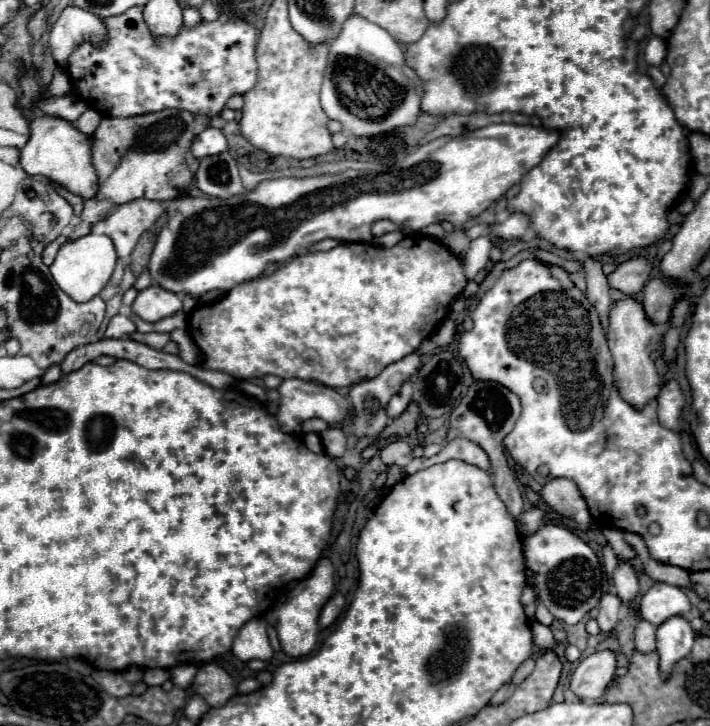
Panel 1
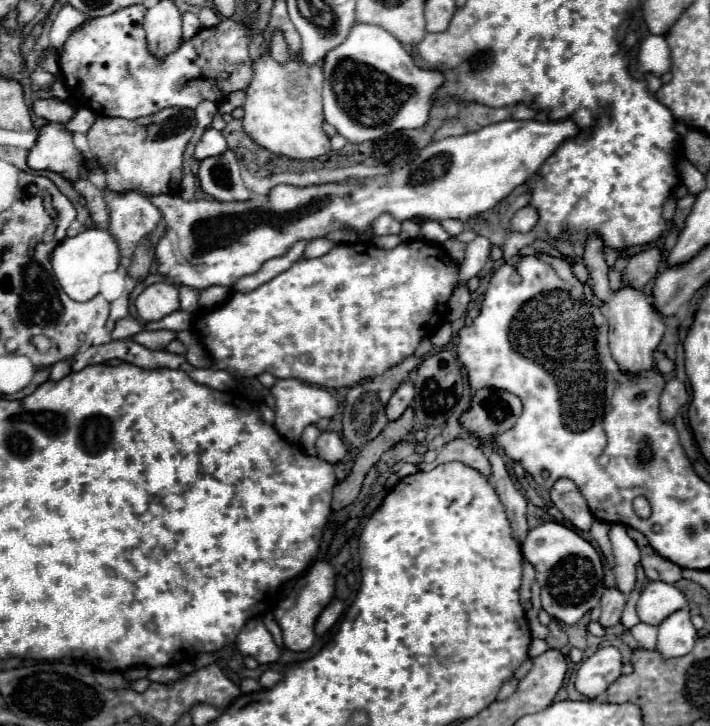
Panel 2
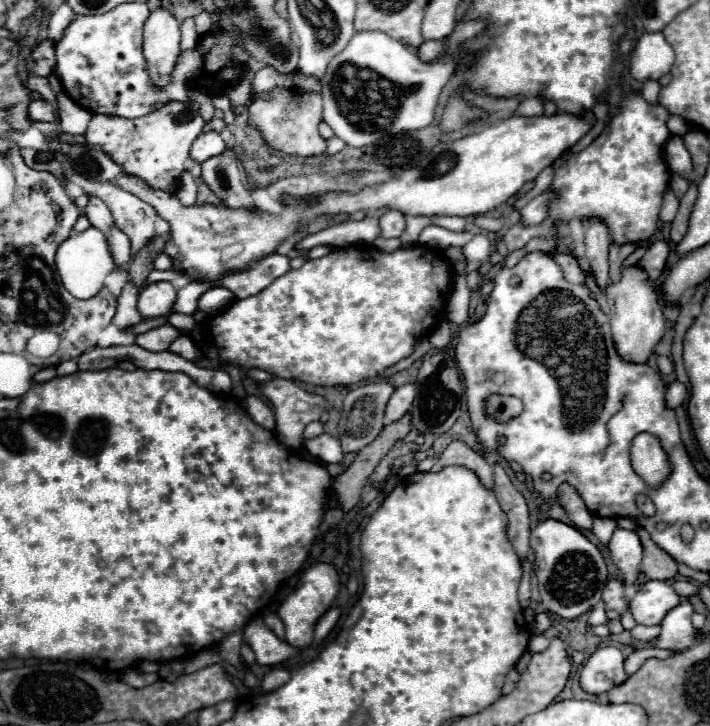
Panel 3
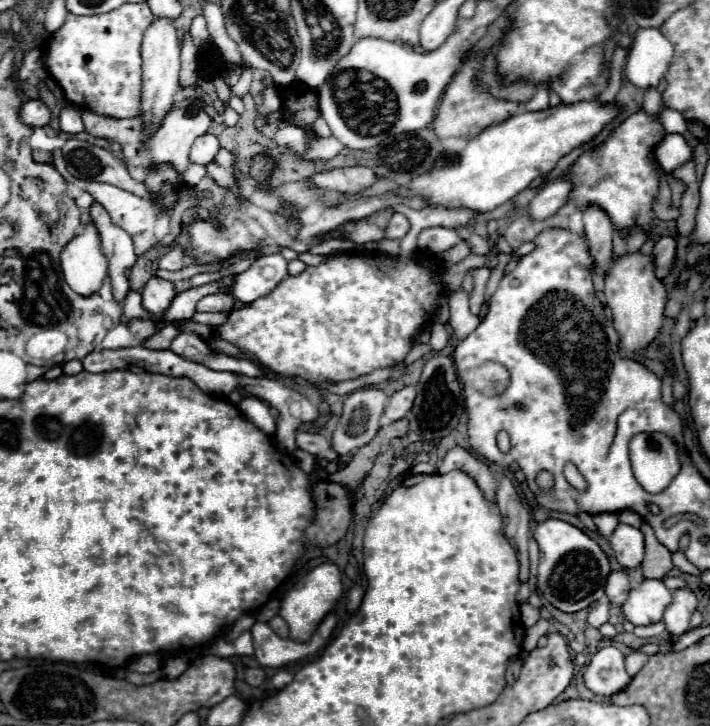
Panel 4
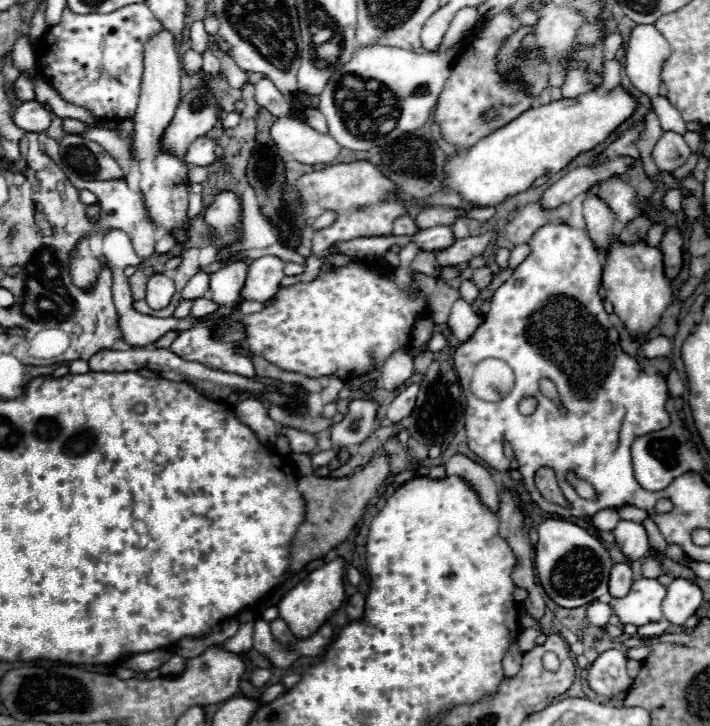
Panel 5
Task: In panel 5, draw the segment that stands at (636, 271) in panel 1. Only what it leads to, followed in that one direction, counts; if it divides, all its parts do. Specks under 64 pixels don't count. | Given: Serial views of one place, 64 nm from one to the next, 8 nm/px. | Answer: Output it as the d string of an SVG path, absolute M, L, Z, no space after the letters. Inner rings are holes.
M670 228L660 242L660 250L664 254L664 270L670 280L676 278L682 270L682 262L684 262L682 246L684 246L684 238L682 238L680 228Z

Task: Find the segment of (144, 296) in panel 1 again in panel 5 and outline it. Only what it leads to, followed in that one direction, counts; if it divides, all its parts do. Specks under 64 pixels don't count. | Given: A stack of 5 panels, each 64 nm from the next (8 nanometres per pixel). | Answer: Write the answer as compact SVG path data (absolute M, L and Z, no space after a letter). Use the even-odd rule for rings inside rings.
M154 274L150 280L148 280L148 292L146 292L146 302L152 310L160 310L160 308L166 308L172 300L176 292L176 286L174 286L174 280L166 274Z

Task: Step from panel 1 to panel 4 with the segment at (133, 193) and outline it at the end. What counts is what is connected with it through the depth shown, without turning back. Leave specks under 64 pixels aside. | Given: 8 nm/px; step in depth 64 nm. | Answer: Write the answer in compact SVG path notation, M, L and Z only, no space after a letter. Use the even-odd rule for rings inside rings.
M186 98L182 102L176 102L174 108L170 110L170 114L166 116L166 120L162 122L162 126L158 128L158 132L142 142L142 124L134 124L134 118L126 118L126 120L118 120L118 118L106 118L100 114L94 114L92 110L80 110L82 114L82 122L86 132L94 134L94 136L104 136L112 142L118 142L122 148L122 158L126 164L134 164L134 166L152 166L152 164L160 164L160 162L170 162L174 164L174 168L180 172L180 176L184 174L184 170L188 168L188 152L192 142L206 134L210 124L212 124L212 116L206 112L204 100L202 98Z

